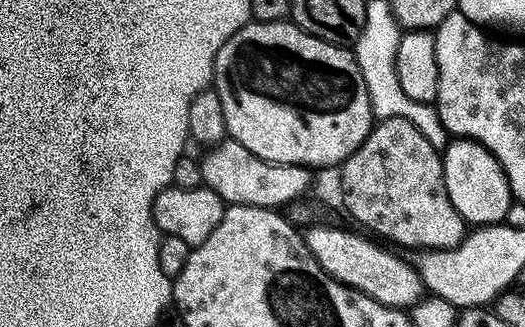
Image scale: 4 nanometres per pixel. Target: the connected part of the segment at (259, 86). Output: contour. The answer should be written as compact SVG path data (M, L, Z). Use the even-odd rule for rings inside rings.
M249 22L221 50L215 55L215 75L213 77L213 90L221 98L221 110L225 110L225 126L227 127L227 136L230 139L241 142L245 150L253 150L257 158L267 160L270 164L302 164L303 167L312 170L318 168L331 168L342 165L365 142L373 127L373 117L371 115L371 103L369 102L369 90L365 90L365 78L361 78L361 70L355 61L354 51L348 50L341 44L330 44L313 34L309 34L298 24L294 22L269 22L260 24L258 22Z

